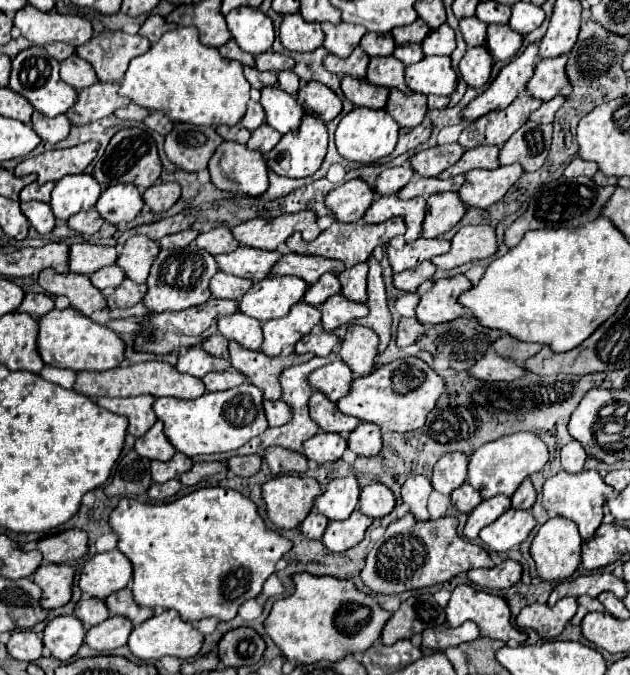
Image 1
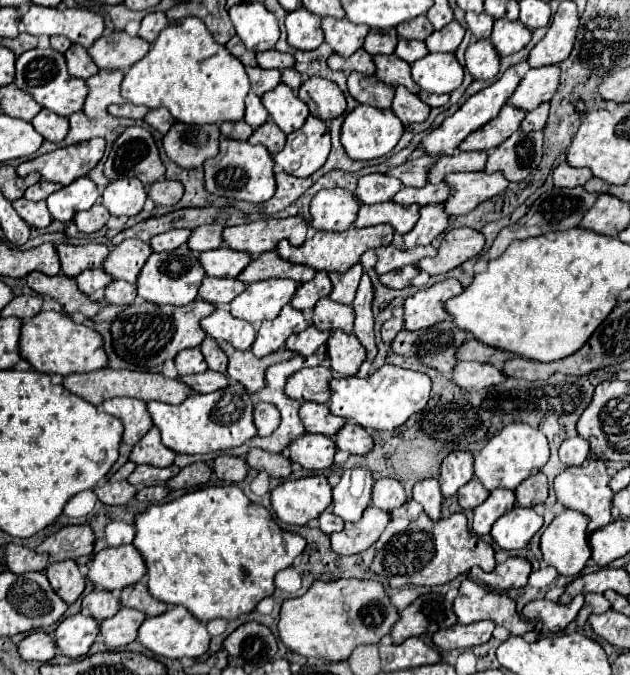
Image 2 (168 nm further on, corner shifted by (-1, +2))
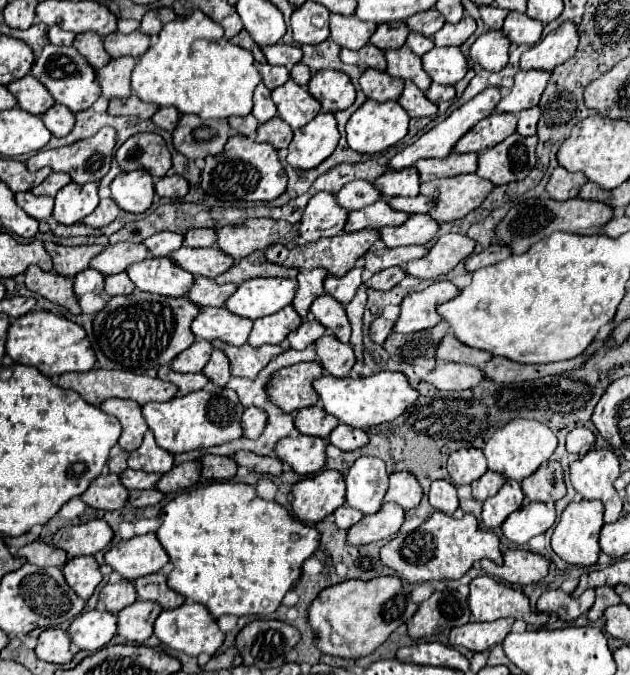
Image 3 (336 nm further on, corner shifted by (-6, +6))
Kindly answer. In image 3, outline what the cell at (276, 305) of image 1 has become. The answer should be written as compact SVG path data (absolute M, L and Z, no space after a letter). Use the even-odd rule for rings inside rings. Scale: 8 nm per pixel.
M253 278L239 284L237 292L225 302L225 308L243 318L263 318L289 306L295 298L297 280L289 278Z

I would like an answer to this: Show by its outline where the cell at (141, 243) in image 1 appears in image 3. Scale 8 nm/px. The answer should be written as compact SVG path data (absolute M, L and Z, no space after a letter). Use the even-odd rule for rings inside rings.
M117 242L113 246L107 244L105 250L91 260L91 266L101 274L119 274L119 272L125 272L127 266L141 262L147 256L149 256L149 250L145 244Z

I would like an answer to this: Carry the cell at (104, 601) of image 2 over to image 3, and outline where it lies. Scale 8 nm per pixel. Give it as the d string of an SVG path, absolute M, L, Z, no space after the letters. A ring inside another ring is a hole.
M121 580L117 584L105 584L99 592L99 606L103 606L111 614L117 614L135 600L137 600L135 586L127 580Z

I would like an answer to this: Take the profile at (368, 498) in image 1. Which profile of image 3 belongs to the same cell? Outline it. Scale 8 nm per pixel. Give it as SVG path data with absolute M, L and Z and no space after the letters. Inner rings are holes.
M397 472L389 476L389 490L385 494L385 502L395 502L405 510L415 508L421 502L423 490L413 474Z

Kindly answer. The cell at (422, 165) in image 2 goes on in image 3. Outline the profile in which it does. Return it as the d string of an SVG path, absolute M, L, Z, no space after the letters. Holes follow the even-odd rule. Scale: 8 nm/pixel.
M413 166L387 170L387 174L375 180L375 186L383 192L383 196L417 196L419 184L419 172L415 172Z

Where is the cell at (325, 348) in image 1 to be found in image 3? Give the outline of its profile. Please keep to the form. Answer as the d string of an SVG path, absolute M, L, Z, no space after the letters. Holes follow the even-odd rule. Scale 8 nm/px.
M305 320L297 330L293 330L287 336L287 340L289 340L291 348L303 350L303 348L315 344L323 334L325 334L325 326L323 324L319 324L317 320Z

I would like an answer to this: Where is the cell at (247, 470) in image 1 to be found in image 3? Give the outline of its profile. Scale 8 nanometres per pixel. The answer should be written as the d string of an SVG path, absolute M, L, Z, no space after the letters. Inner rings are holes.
M205 456L203 476L209 480L231 480L237 474L237 462L229 456Z

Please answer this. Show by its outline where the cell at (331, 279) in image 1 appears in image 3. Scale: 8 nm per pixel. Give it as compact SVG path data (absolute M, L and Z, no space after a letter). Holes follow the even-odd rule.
M323 268L301 272L297 276L299 288L297 288L297 294L295 294L295 300L293 300L293 308L301 314L301 318L307 316L311 302L325 292L323 290L323 280L325 278L327 278L327 270L323 270Z

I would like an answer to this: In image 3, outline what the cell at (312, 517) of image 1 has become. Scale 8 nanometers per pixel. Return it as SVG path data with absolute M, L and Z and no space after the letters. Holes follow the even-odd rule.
M341 506L341 508L337 508L337 510L333 512L333 520L335 520L335 524L337 524L339 528L343 528L343 530L351 528L351 526L357 524L361 518L363 518L363 514L361 514L359 510L349 508L349 506Z

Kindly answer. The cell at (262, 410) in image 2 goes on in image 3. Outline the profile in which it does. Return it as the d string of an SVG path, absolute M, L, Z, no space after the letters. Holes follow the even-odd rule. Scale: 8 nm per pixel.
M251 406L243 412L245 438L259 438L259 434L263 434L263 426L267 426L267 414L263 414L263 410Z

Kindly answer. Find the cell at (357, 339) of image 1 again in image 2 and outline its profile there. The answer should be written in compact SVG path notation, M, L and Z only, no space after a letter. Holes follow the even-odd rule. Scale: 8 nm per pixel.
M342 330L332 332L326 342L326 354L330 356L330 368L338 376L354 376L364 362L364 348L354 338L354 334L346 334Z

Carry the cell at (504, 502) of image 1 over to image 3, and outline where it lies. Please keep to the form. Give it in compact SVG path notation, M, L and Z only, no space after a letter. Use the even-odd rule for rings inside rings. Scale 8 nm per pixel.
M507 480L505 486L489 500L483 502L483 524L485 528L499 528L505 518L515 512L523 504L525 496L521 492L521 484L515 480Z

